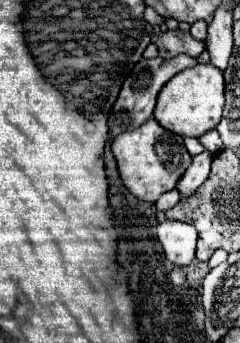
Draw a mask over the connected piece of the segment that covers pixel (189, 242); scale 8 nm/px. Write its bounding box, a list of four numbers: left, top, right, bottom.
[157,220,197,266]

